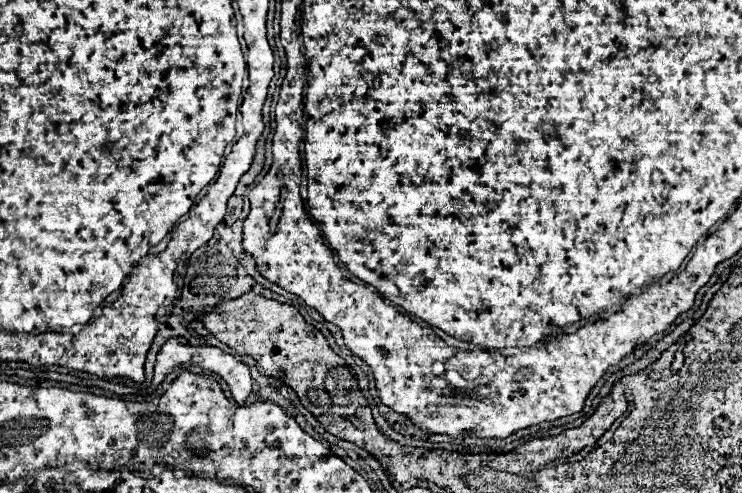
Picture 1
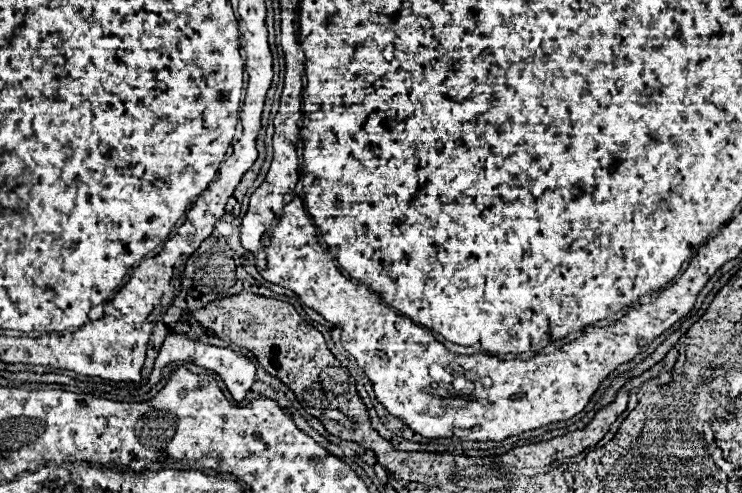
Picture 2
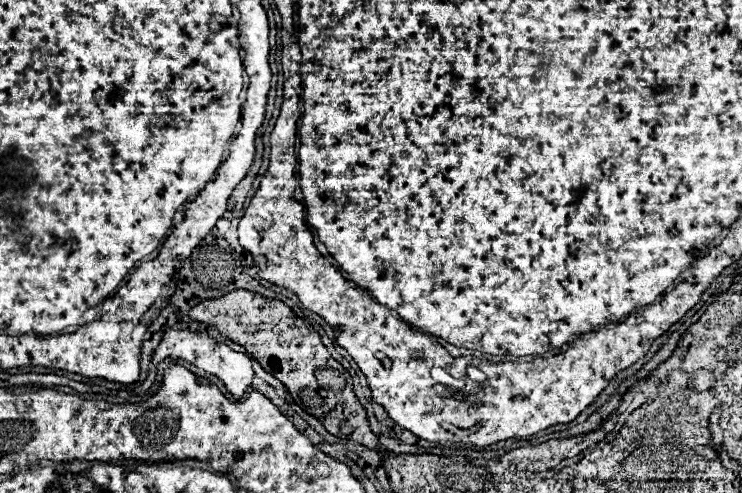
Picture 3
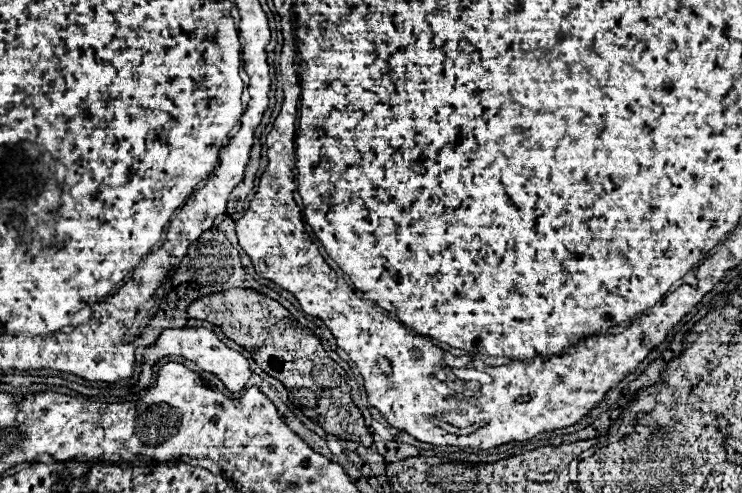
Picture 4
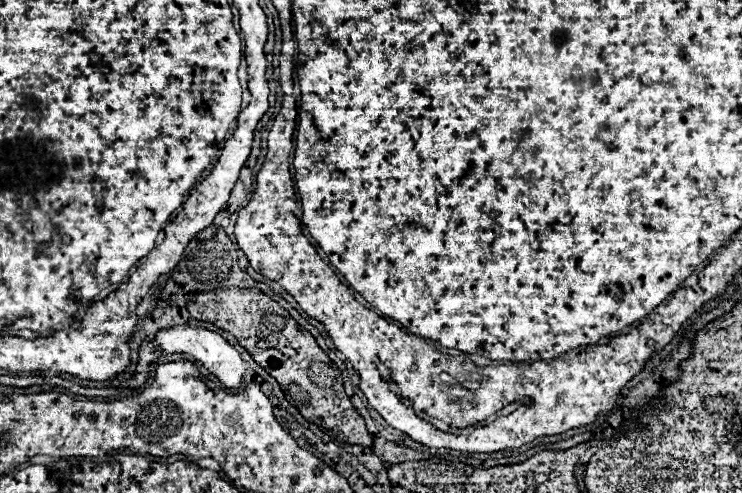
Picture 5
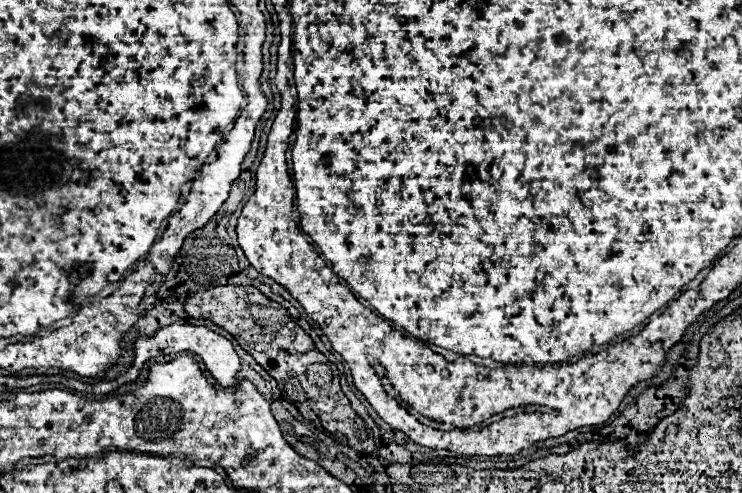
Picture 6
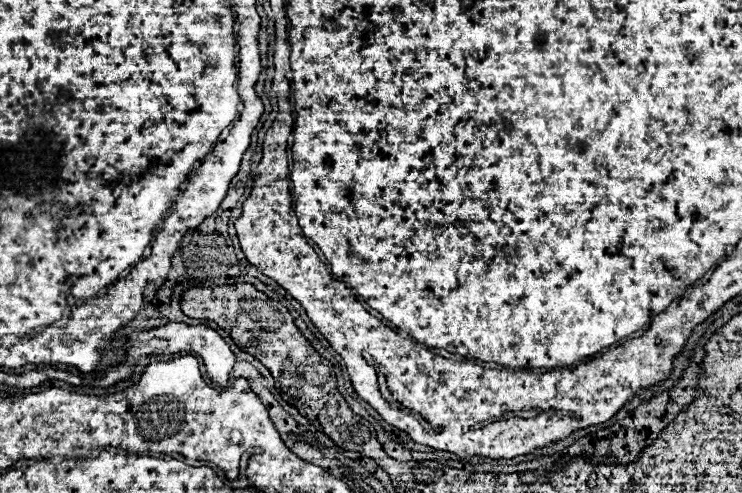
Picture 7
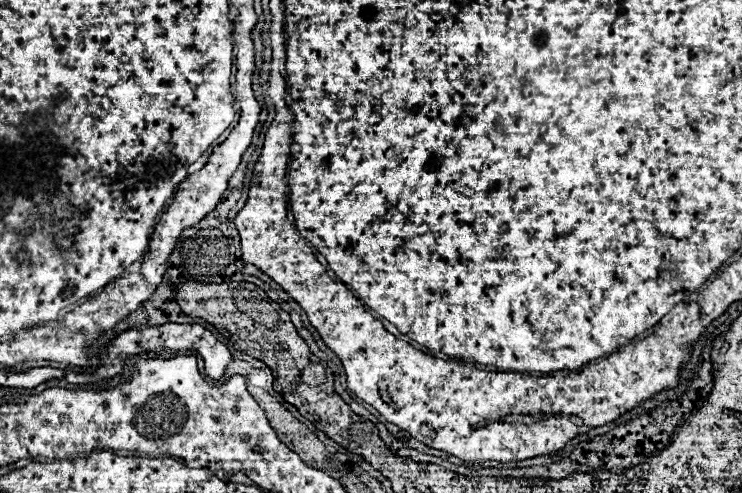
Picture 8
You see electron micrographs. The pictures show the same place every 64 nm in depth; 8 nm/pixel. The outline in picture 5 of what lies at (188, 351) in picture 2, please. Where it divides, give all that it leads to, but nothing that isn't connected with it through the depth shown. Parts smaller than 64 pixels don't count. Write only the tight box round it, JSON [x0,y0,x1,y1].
[123,324,246,388]

